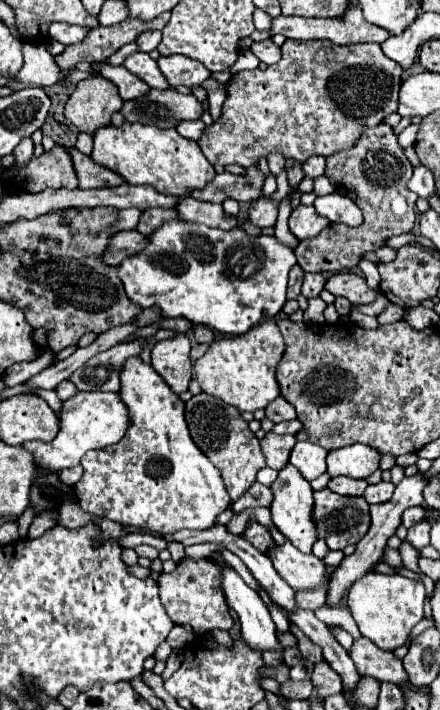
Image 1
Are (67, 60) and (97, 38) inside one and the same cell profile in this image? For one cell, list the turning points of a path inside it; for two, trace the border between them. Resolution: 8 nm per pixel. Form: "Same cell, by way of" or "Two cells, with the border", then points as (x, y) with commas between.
Same cell, by way of (82, 48)

